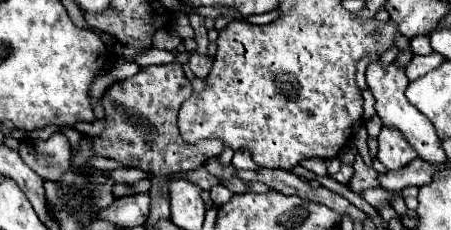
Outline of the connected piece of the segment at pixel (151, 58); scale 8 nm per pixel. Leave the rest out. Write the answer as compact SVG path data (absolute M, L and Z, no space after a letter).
M151 47L142 54L134 57L134 62L138 63L141 67L149 65L163 65L175 61L175 54L170 51L157 49Z

